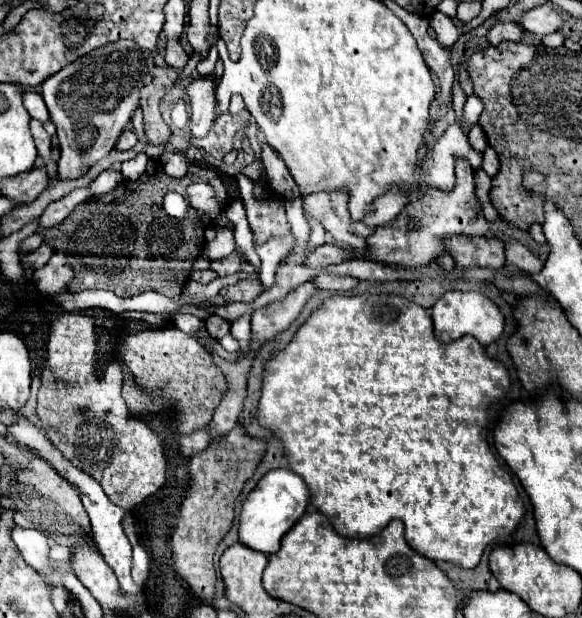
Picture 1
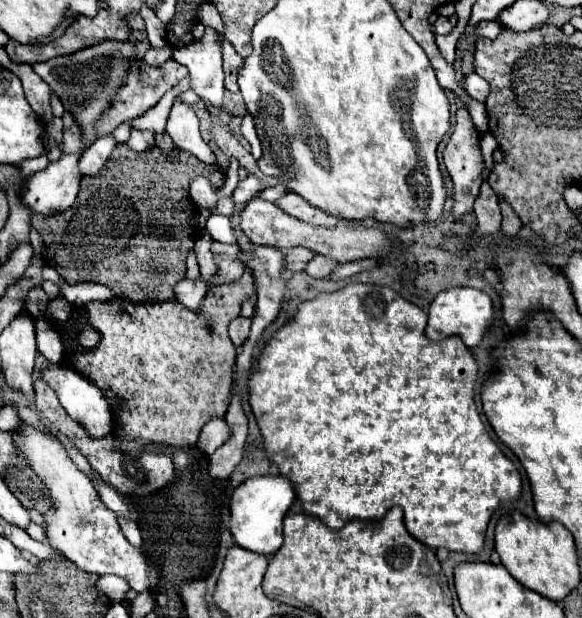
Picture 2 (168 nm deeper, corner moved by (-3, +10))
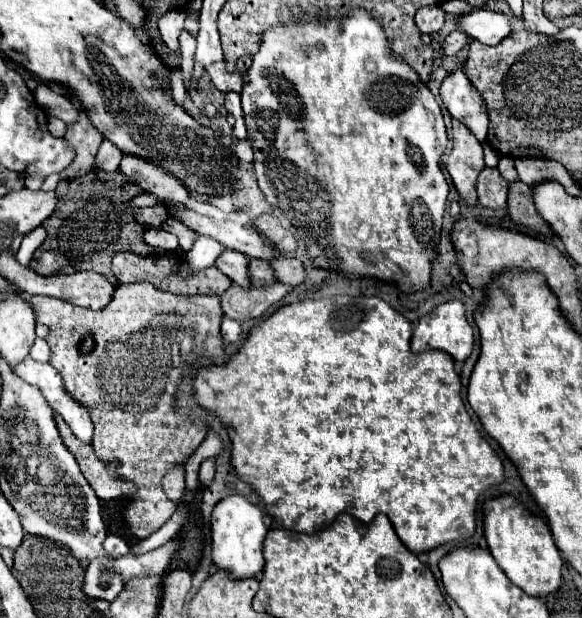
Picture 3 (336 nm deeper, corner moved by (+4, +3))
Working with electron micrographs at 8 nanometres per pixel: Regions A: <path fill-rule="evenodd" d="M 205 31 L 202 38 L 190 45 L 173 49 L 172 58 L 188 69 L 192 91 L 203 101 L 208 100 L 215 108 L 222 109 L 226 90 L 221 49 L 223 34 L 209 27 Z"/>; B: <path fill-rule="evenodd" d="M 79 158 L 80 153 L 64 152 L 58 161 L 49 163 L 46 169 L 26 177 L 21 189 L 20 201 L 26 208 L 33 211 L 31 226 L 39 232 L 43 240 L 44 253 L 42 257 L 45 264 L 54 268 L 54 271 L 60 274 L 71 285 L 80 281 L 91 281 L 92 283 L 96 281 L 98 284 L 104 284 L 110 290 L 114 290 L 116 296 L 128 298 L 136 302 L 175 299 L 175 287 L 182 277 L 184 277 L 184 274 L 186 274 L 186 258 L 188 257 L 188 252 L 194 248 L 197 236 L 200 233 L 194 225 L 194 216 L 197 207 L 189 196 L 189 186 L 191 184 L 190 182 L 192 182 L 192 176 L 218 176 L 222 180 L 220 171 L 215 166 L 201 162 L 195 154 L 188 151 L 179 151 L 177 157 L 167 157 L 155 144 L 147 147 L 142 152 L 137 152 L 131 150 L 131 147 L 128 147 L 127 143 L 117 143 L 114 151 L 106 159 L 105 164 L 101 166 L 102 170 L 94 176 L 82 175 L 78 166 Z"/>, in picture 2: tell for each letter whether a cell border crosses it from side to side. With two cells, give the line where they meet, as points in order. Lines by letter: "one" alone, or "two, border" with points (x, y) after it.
A: one
B: two, border (83, 175), (79, 180), (77, 194), (69, 206), (60, 212), (47, 215), (33, 213)

